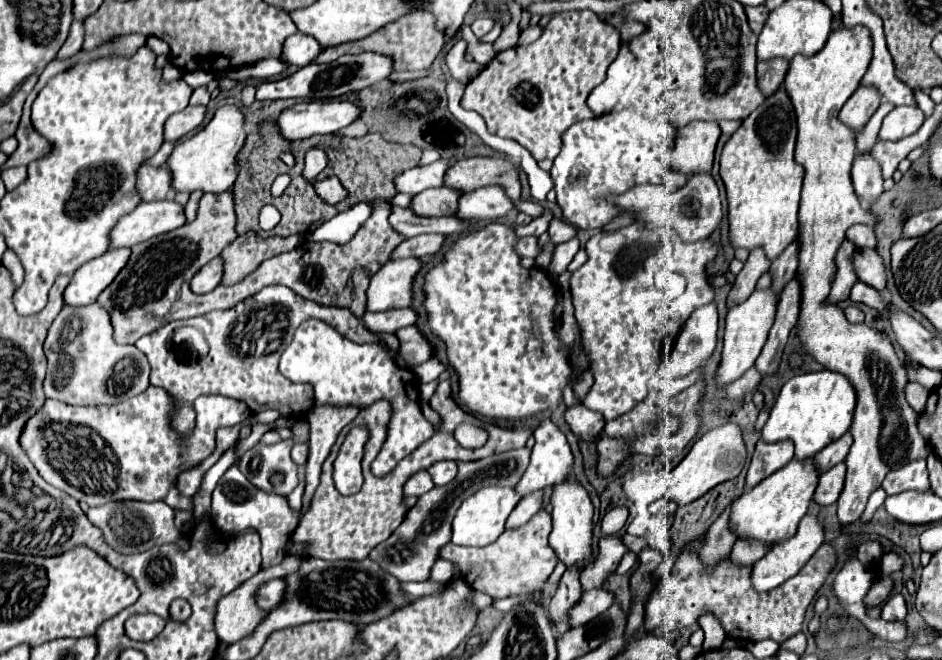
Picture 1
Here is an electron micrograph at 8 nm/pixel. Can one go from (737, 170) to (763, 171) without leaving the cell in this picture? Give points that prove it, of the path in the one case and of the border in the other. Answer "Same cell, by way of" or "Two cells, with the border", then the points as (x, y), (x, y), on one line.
Same cell, by way of (742, 176), (749, 172)

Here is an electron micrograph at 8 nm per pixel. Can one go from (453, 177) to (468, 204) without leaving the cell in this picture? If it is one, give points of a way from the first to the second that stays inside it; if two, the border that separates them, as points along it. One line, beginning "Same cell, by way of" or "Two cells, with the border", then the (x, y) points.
Two cells, with the border (461, 194), (472, 193), (485, 187), (499, 187), (512, 201), (514, 212)

